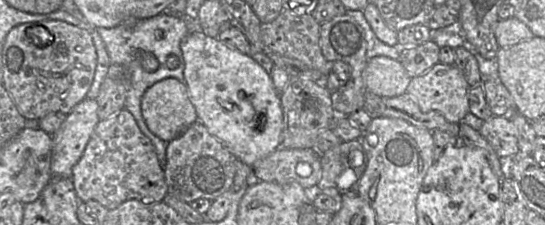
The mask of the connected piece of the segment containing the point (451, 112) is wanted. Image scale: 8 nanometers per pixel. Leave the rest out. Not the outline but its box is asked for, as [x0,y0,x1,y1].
[406,62,469,123]

